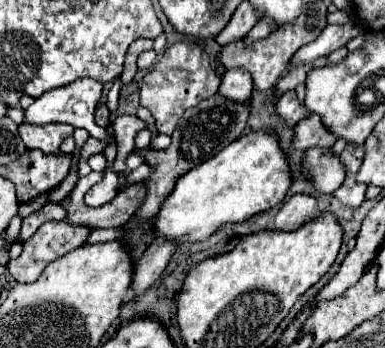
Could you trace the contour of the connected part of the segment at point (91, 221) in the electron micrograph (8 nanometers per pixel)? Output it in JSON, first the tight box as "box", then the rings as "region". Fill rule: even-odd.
{"box":[61,171,147,229],"region":[[[91,171],[89,175],[81,177],[77,187],[73,189],[73,193],[61,201],[61,205],[69,211],[67,221],[71,221],[75,225],[87,225],[87,227],[93,227],[93,229],[97,229],[97,227],[121,227],[143,205],[145,197],[147,197],[147,185],[145,183],[121,189],[115,195],[113,201],[109,201],[109,203],[105,203],[101,207],[85,205],[83,195],[95,183],[99,183],[101,179],[103,179],[103,173]]]}

